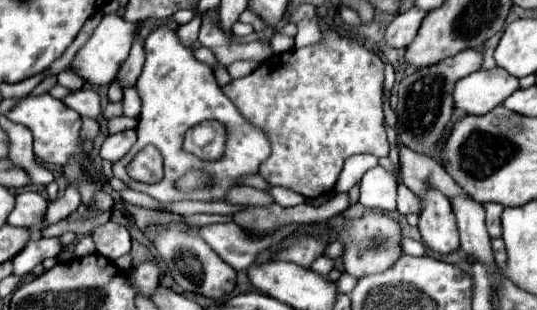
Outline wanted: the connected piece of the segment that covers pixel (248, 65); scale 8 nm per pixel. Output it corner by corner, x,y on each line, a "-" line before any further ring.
235,61
227,67
227,71
233,79
239,79
239,77
249,75
251,71
255,71
255,67
259,67
259,61

